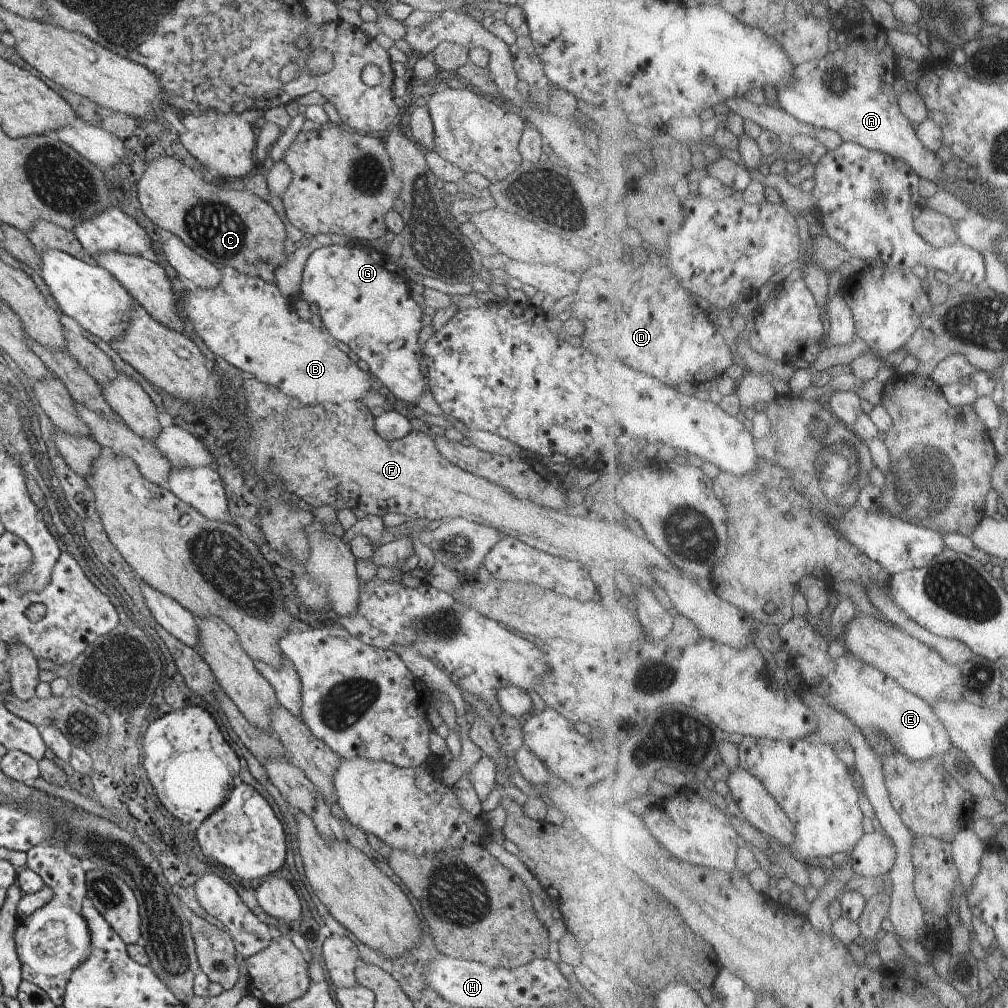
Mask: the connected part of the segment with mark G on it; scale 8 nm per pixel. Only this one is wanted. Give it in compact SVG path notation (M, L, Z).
M345 242L314 250L306 259L300 298L318 306L323 329L334 342L344 342L355 359L368 364L369 374L383 391L390 391L402 403L416 405L426 384L420 367L422 358L418 334L422 329L422 307L412 298L411 282L402 268L376 249Z

